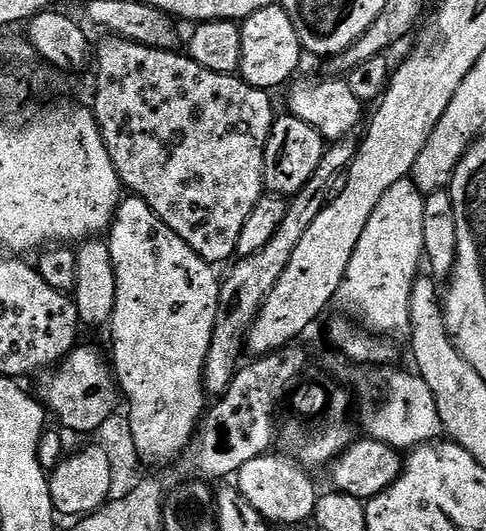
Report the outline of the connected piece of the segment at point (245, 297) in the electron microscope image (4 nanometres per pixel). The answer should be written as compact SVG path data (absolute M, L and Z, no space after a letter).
M351 135L327 144L324 159L320 159L320 167L316 167L312 179L308 179L308 183L304 183L302 190L289 198L284 223L280 223L276 235L272 235L272 239L268 239L268 244L260 247L256 255L241 258L237 262L239 265L219 284L212 343L208 347L203 373L203 388L207 394L221 395L230 388L232 379L240 368L238 356L244 353L244 342L246 334L250 331L250 324L256 319L272 287L276 287L280 275L284 275L284 267L288 267L288 259L292 259L292 251L296 251L296 243L300 243L304 231L308 231L308 226L314 222L316 215L324 211L333 183L336 178L345 174L350 161L356 155L358 143L359 138Z

